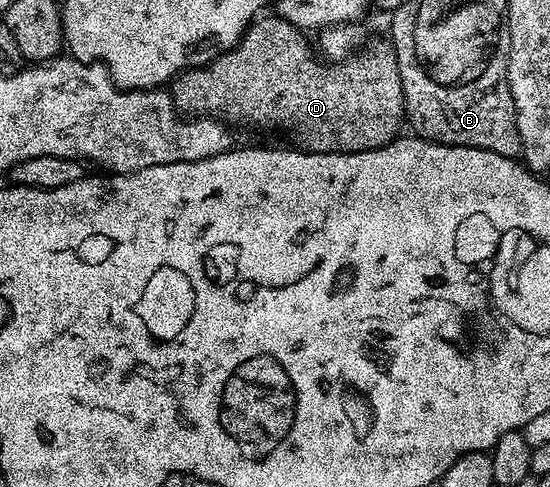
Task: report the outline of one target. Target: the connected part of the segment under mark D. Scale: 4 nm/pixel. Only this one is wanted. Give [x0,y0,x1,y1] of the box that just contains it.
[171,17,406,155]

